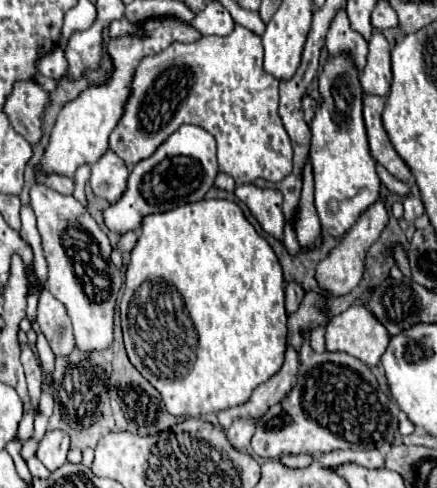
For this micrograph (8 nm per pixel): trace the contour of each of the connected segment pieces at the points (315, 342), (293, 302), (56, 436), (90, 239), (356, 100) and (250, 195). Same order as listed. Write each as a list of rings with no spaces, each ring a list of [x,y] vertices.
[[[319,326],[319,328],[315,328],[313,332],[311,332],[311,350],[313,352],[323,352],[325,350],[325,328],[323,326]]]
[[[289,282],[285,289],[285,308],[286,312],[296,312],[303,299],[304,291],[295,282]]]
[[[51,430],[43,436],[37,448],[37,458],[53,472],[67,463],[69,434],[65,430]]]
[[[41,182],[33,184],[29,194],[49,264],[49,280],[45,288],[67,308],[77,348],[87,352],[105,350],[113,342],[113,310],[123,284],[121,272],[109,260],[109,238],[73,196],[63,196]]]
[[[345,56],[327,60],[323,74],[319,76],[319,92],[321,102],[311,122],[309,150],[315,176],[315,206],[321,226],[333,238],[343,238],[355,220],[379,198],[379,176],[369,152],[369,142],[365,140],[359,72]]]
[[[243,184],[235,188],[235,196],[245,202],[251,210],[251,214],[259,220],[265,232],[269,232],[275,238],[283,236],[283,196],[275,188],[257,188],[255,184]]]

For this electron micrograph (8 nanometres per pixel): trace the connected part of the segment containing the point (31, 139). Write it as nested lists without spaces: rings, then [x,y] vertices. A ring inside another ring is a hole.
[[[17,82],[11,96],[5,102],[5,112],[11,126],[31,144],[39,144],[43,138],[43,112],[49,106],[51,96],[35,82]]]

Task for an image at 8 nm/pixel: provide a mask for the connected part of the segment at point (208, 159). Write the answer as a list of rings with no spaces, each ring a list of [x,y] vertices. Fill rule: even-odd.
[[[181,124],[181,128],[177,128],[177,132],[173,132],[155,150],[153,156],[141,160],[133,168],[123,196],[103,210],[105,226],[117,234],[135,232],[135,230],[139,230],[141,220],[147,214],[167,212],[181,204],[197,202],[197,200],[205,198],[205,194],[213,186],[217,174],[219,174],[217,146],[215,146],[213,136],[197,124]]]

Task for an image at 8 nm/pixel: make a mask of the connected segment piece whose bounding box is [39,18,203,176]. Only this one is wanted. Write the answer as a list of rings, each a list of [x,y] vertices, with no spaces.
[[[147,18],[141,24],[143,36],[129,34],[121,38],[113,38],[107,44],[107,54],[113,62],[113,72],[107,78],[105,84],[89,86],[83,90],[75,100],[63,106],[63,110],[57,116],[57,122],[51,130],[49,146],[45,150],[41,170],[43,172],[55,172],[63,176],[73,176],[75,170],[81,164],[95,164],[109,148],[109,134],[119,124],[123,112],[125,112],[125,100],[129,100],[131,82],[137,70],[137,64],[145,56],[155,56],[157,52],[163,52],[173,42],[197,42],[203,38],[199,30],[195,30],[191,24],[183,22],[181,18]]]

